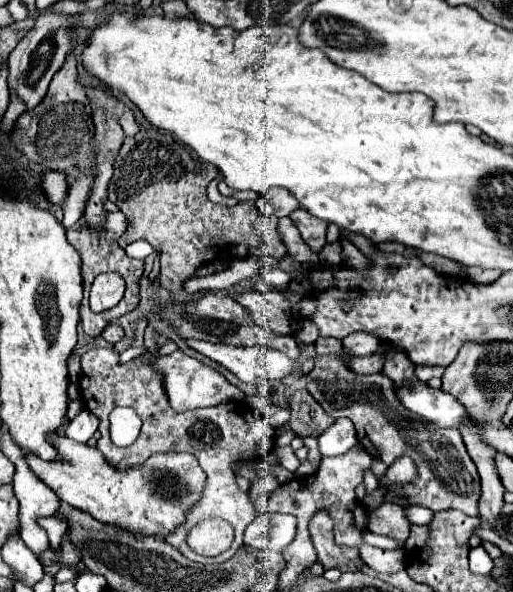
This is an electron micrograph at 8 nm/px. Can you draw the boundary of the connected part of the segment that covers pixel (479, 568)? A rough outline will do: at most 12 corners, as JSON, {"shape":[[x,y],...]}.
{"shape":[[482,546],[470,550],[470,570],[488,576],[494,560]]}

